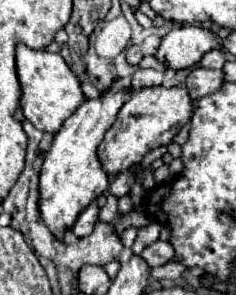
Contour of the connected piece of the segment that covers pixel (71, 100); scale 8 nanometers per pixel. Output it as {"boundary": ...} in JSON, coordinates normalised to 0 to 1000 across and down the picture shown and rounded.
{"boundary":[[[102,146],[68,153],[68,247],[93,302],[85,369],[102,397],[169,444],[237,451],[280,397],[297,397],[331,356],[356,342],[339,275],[297,241],[280,207],[246,180],[203,180],[186,166],[153,173]]]}

